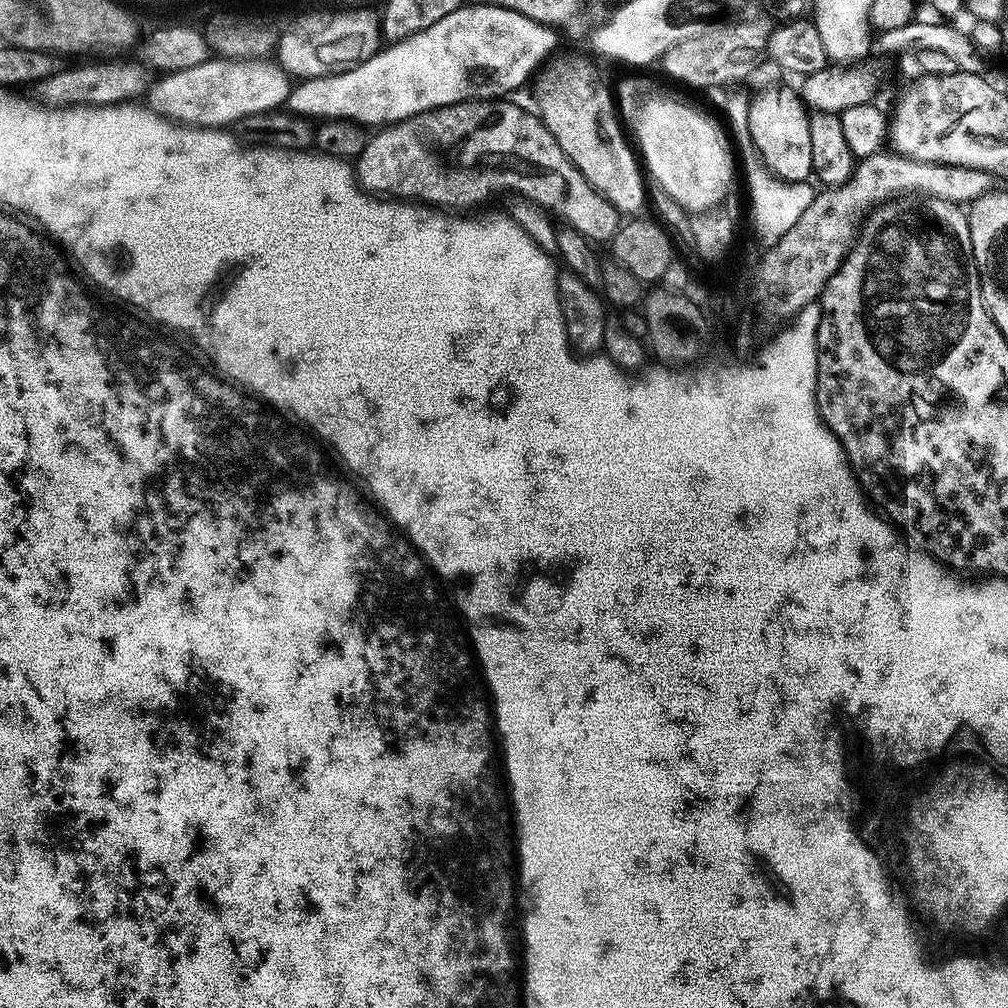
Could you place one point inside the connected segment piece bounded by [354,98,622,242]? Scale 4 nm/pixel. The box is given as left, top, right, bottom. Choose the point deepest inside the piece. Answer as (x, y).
(453, 157)

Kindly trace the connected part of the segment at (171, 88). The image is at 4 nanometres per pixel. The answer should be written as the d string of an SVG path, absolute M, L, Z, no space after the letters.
M209 58L200 65L181 71L184 76L176 74L176 80L168 80L168 84L160 84L160 88L156 88L156 104L160 104L160 115L197 128L223 129L247 116L279 109L287 105L288 95L294 89L289 74L268 58Z

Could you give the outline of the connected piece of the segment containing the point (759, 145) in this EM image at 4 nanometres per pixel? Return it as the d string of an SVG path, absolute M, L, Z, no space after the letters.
M795 87L764 88L751 97L749 128L755 155L780 180L804 182L812 176L809 115L809 109Z

